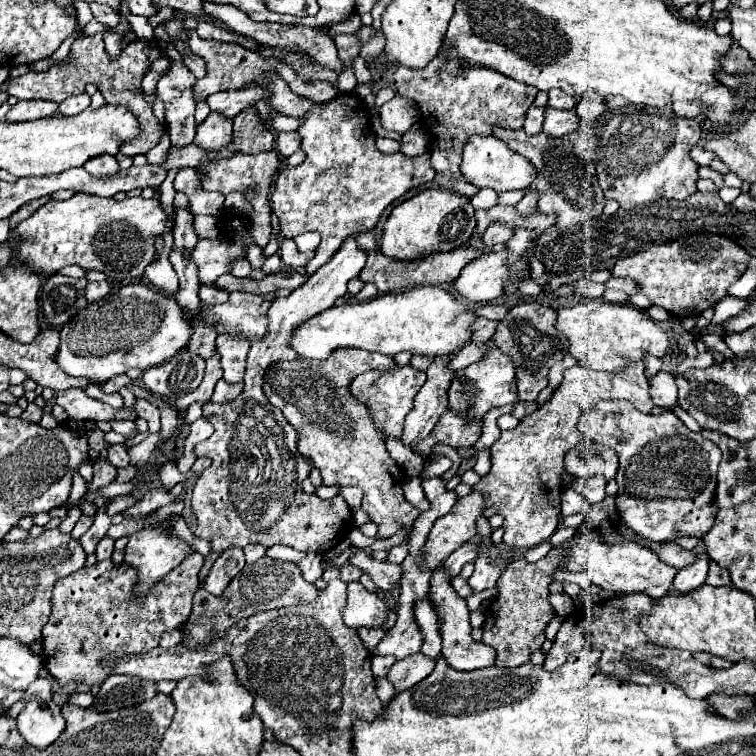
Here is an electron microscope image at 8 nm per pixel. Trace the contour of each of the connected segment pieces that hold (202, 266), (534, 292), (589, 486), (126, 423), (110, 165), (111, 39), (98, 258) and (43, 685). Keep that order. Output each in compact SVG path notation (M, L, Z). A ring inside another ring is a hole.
M229 236L229 240L199 240L195 250L191 252L191 260L199 268L199 280L205 284L213 284L219 274L227 274L231 262L243 256L243 240L241 236Z
M529 278L521 282L519 285L519 291L524 296L537 297L543 292L543 289L533 279Z
M595 474L589 478L577 478L571 488L581 494L589 504L597 504L605 498L605 486L607 486L607 480L599 474Z
M110 420L110 424L112 426L112 430L128 437L130 434L136 431L136 425L134 421L131 420Z
M103 154L103 156L99 156L99 158L91 158L91 162L87 162L83 168L85 168L91 176L95 176L95 178L111 178L111 176L119 174L119 164L117 164L117 160L111 158L111 156L107 156L107 154Z
M109 30L109 32L105 32L105 44L107 44L105 52L109 54L109 58L117 58L123 52L123 48L127 46L127 40L123 36L119 36L117 32Z
M75 194L63 202L43 204L15 228L15 234L23 238L17 260L35 268L39 274L59 272L75 264L83 270L99 270L113 282L129 282L141 278L145 268L157 260L155 238L169 232L173 224L175 214L167 216L155 198L115 200L95 194Z
M39 676L27 688L27 706L17 716L17 728L21 736L39 750L45 750L49 744L53 744L65 728L61 708L51 700L51 692L51 682Z

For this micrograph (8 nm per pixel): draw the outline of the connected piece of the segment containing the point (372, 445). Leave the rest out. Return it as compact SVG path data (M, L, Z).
M337 350L327 362L307 362L307 358L281 361L279 366L271 366L263 386L267 400L275 404L285 420L299 432L299 452L309 456L321 470L323 484L359 486L363 490L361 508L379 526L375 536L379 540L387 540L401 530L409 534L419 510L403 498L403 488L399 486L401 468L385 450L385 440L379 438L369 410L359 406L351 396L349 384L367 370L391 368L395 368L391 356L367 354L365 350Z

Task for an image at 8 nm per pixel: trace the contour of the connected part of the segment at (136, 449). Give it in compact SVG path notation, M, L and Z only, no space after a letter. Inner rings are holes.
M157 432L157 434L149 434L141 444L131 446L131 448L129 448L131 464L133 464L133 466L141 466L141 464L149 462L149 458L151 458L153 450L159 446L159 442L161 442L161 440L163 440L163 438L161 438L161 434Z

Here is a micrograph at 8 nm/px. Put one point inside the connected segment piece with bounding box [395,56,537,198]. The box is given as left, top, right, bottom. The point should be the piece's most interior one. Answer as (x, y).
(456, 106)

